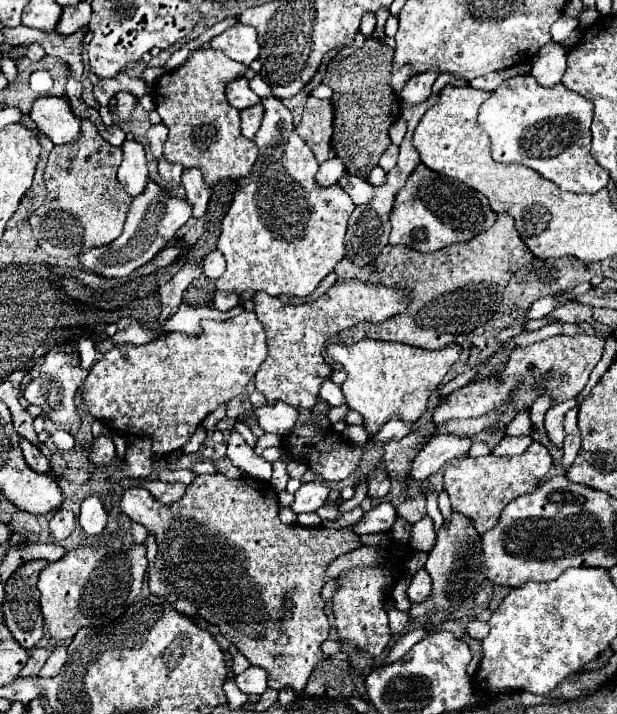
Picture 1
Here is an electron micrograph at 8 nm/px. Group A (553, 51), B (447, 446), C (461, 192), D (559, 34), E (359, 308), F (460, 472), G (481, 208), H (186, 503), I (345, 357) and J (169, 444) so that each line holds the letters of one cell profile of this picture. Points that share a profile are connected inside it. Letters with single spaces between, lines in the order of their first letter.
A
B
C G
D
E
F
H
I
J

